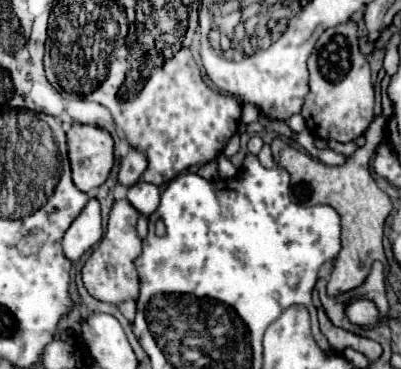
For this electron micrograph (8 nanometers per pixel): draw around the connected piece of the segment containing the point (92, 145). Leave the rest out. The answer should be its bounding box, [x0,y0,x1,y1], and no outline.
[67,124,113,192]

